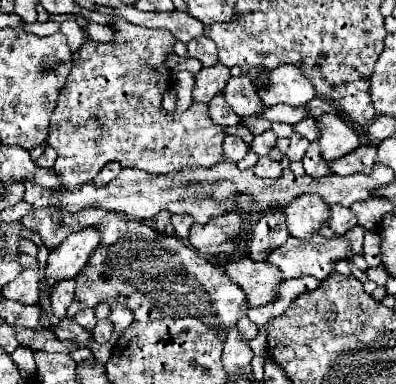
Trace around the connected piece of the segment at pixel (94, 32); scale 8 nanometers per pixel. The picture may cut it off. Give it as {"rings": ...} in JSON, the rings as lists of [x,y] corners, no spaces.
{"rings":[[[86,22],[86,32],[94,42],[112,42],[112,30],[108,26]]]}

